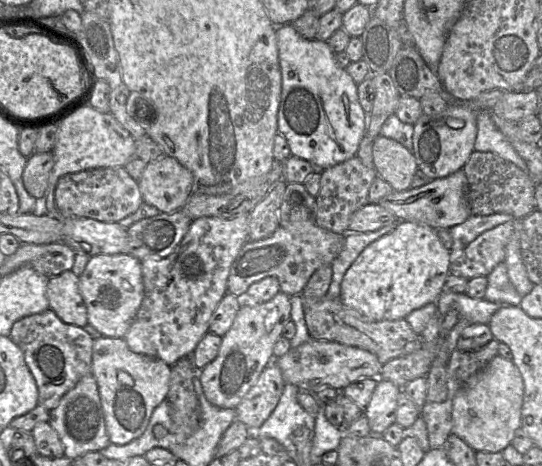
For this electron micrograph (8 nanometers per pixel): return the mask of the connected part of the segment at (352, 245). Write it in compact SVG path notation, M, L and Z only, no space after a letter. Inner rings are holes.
M390 224L372 232L348 232L345 235L342 250L331 263L333 274L329 289L325 295L327 299L340 298L342 279L352 263L369 244L389 234L395 227L396 224Z

